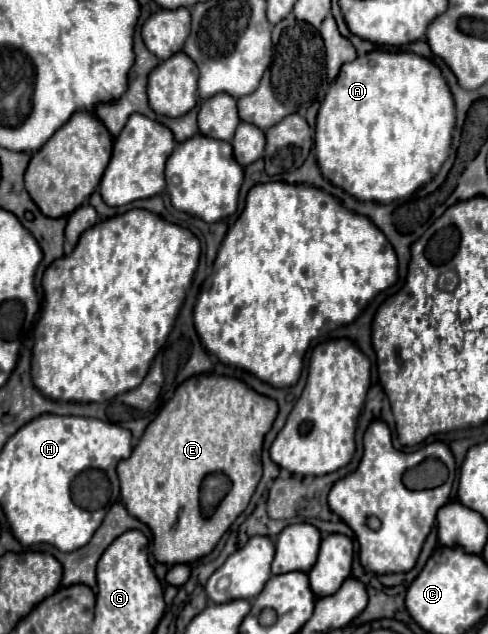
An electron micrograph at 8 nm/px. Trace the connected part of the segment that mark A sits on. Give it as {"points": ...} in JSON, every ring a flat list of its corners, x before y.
{"points":[[371,51,357,57,353,63,345,63,331,83,317,115,315,157,321,175,357,201,391,203,415,193,439,173,449,155,453,127,455,107,451,91,441,71,429,59,409,51]]}

